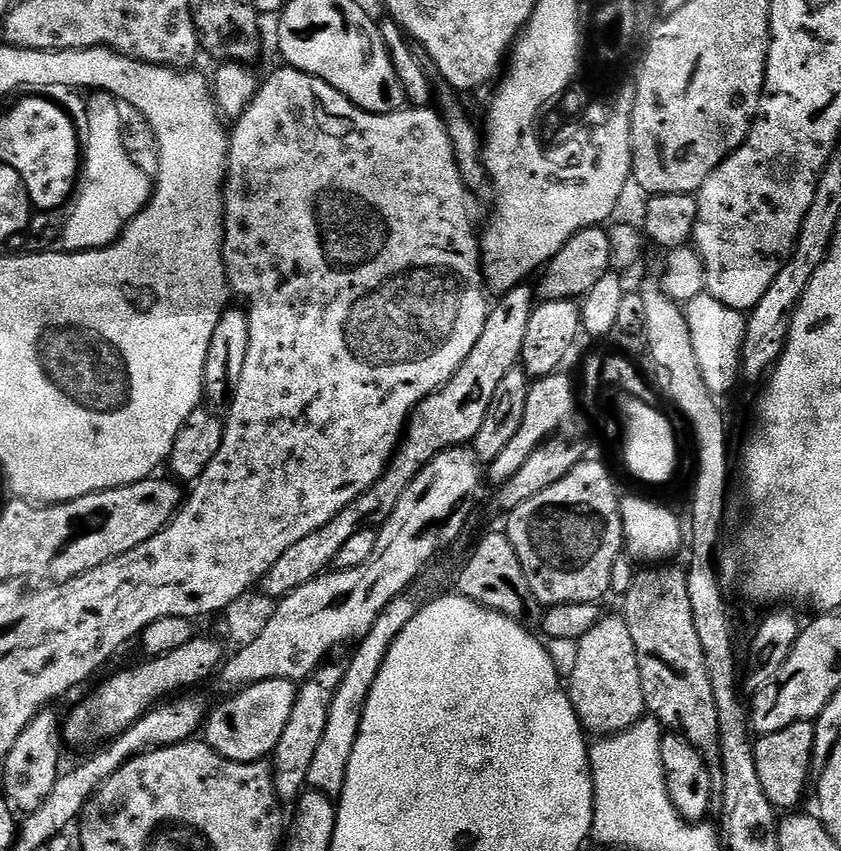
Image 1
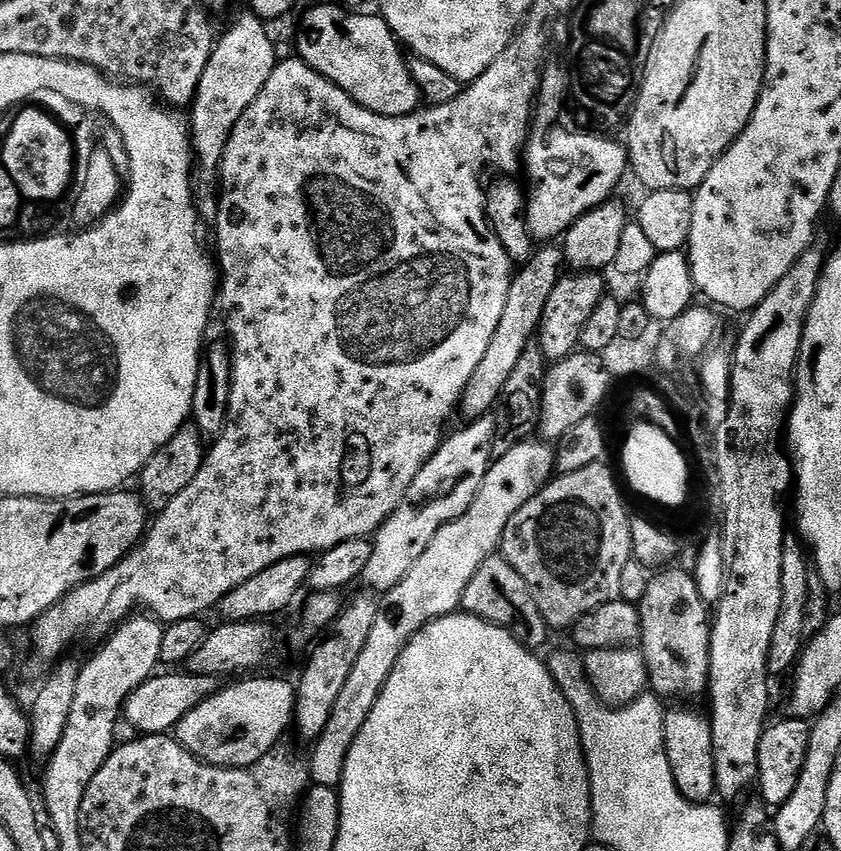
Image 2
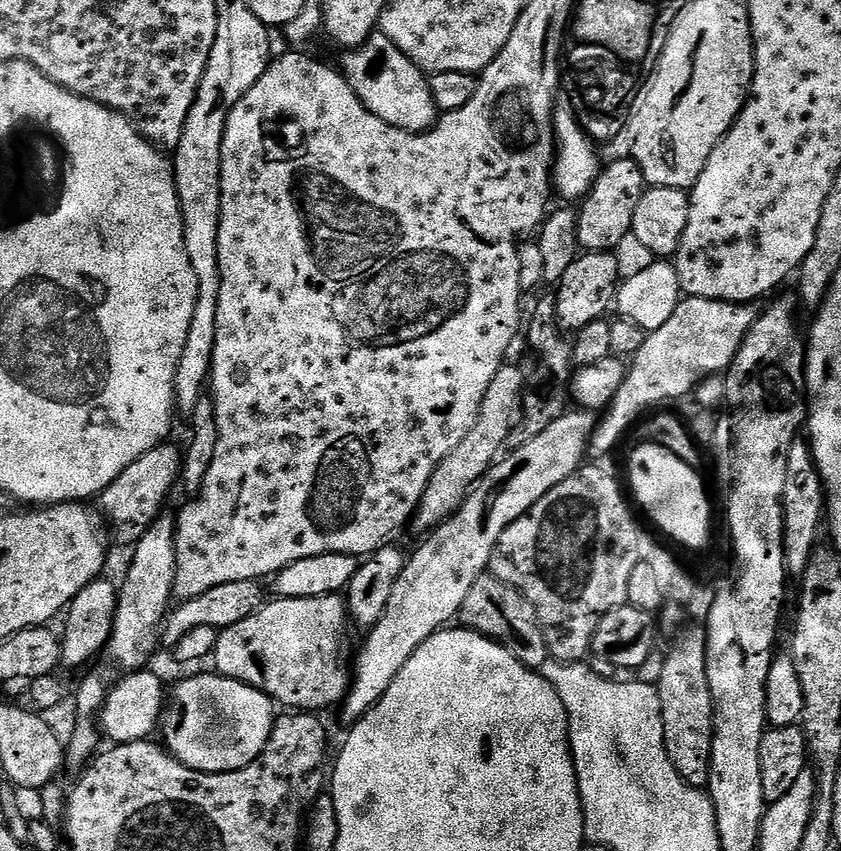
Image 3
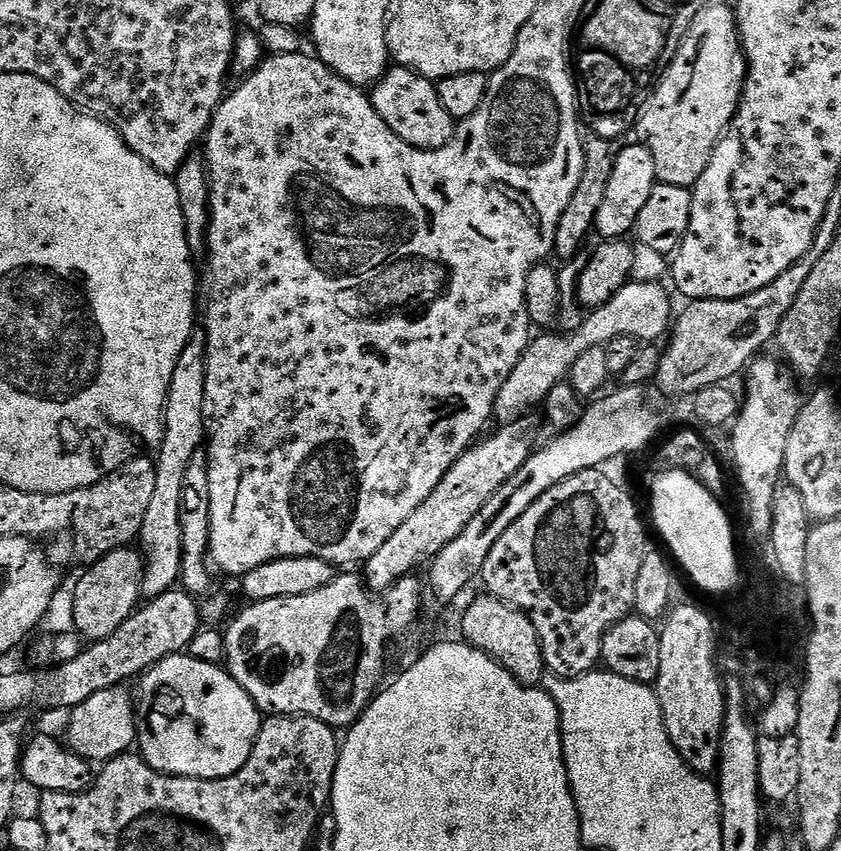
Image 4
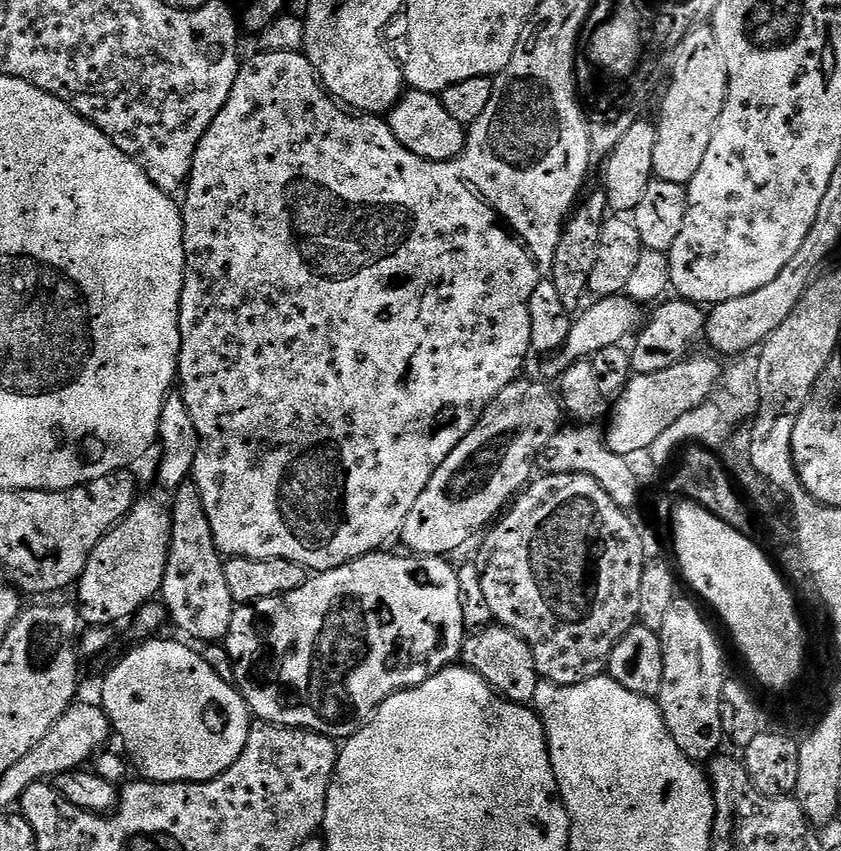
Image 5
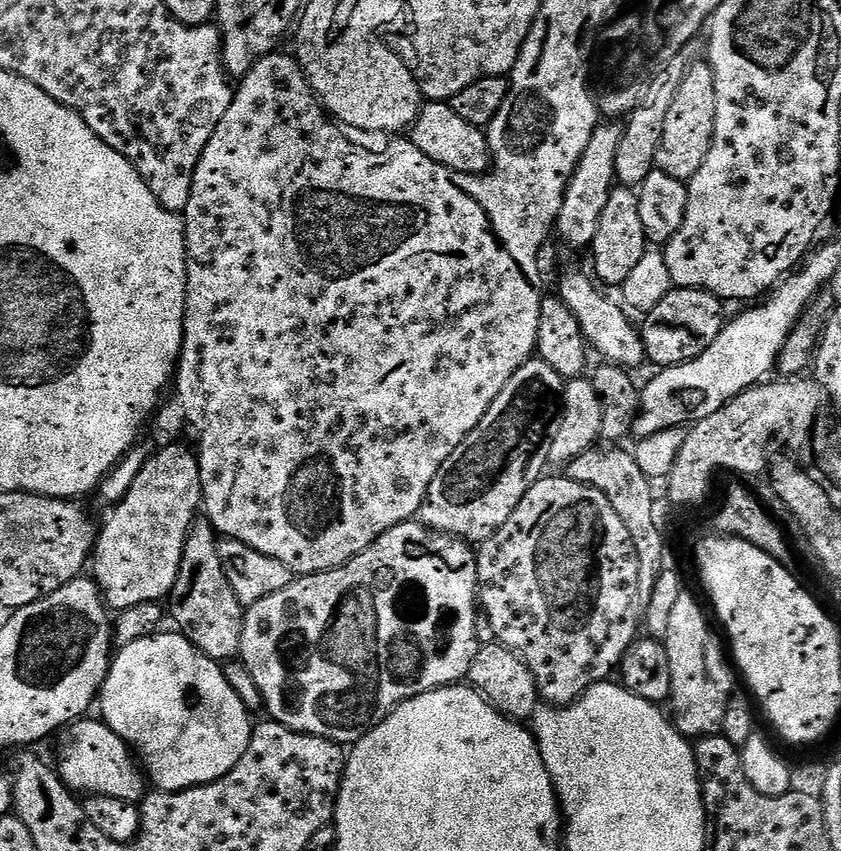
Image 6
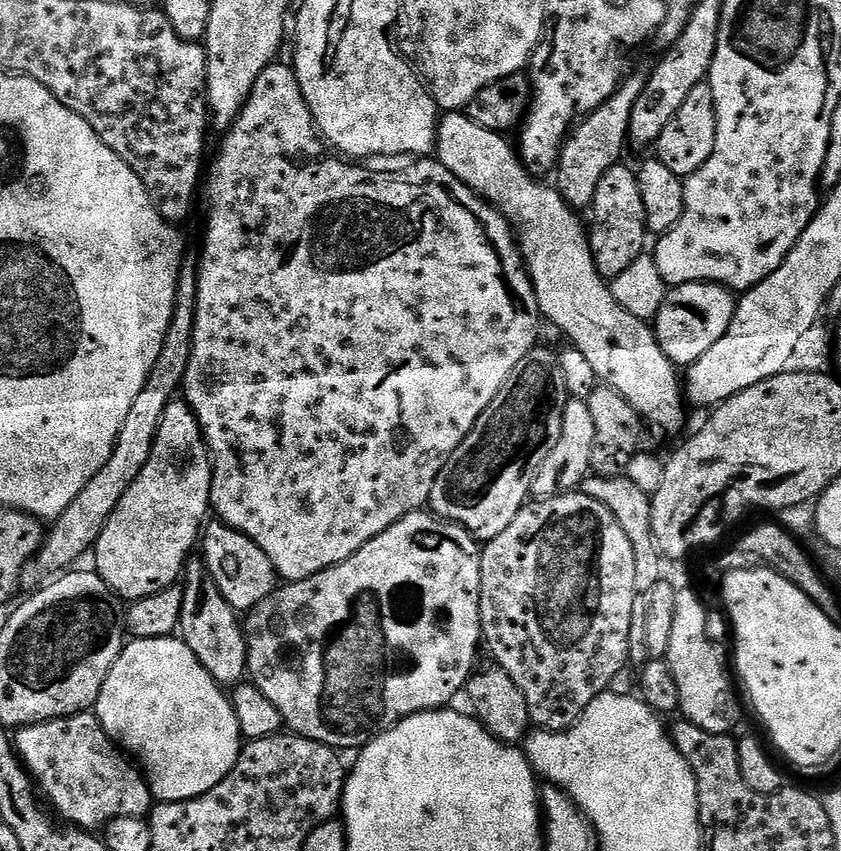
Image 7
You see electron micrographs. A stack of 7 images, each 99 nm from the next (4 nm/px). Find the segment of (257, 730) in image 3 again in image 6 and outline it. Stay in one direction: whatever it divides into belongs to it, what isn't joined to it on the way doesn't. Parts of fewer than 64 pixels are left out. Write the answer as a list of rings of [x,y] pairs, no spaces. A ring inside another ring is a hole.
[[[161,630],[130,646],[120,648],[112,657],[108,677],[98,697],[99,715],[105,724],[132,749],[147,779],[162,792],[184,792],[199,784],[221,780],[250,746],[254,727],[250,709],[226,682],[223,667],[206,658],[179,631]]]

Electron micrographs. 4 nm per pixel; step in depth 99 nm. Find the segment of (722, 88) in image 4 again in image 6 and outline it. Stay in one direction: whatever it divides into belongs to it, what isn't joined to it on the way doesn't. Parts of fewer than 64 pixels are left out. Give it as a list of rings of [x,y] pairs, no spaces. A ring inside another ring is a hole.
[[[697,62],[682,78],[682,86],[678,86],[678,94],[674,94],[674,103],[670,105],[670,110],[666,114],[655,167],[670,174],[670,178],[678,178],[685,182],[691,180],[694,174],[698,174],[702,162],[706,162],[706,154],[710,154],[715,121],[716,94],[712,65],[707,62]]]

